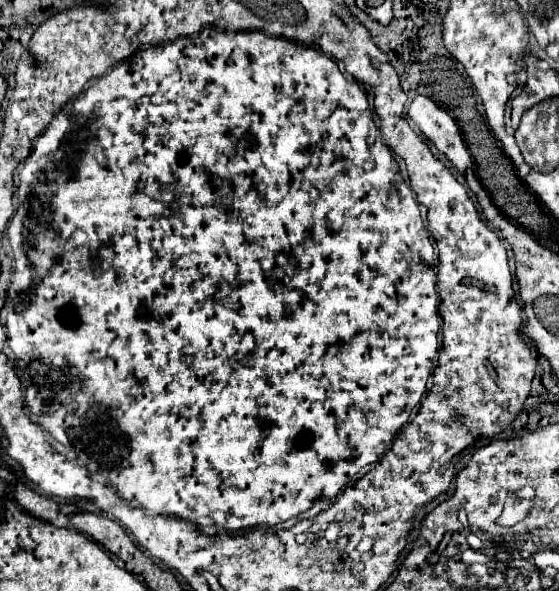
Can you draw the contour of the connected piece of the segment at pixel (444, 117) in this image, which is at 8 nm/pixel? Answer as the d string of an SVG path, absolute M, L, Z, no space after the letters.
M418 96L408 108L408 116L460 174L466 174L472 168L472 158L461 131L446 110L436 106L430 98Z

